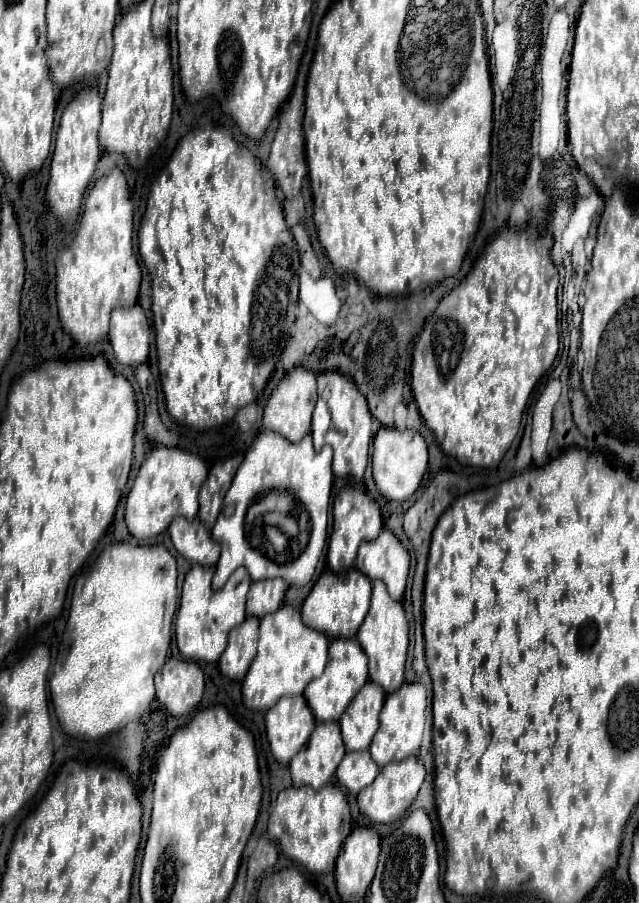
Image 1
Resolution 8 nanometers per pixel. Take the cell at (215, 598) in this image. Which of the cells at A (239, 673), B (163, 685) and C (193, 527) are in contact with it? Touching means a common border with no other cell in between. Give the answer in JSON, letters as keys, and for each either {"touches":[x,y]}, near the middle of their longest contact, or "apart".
{"A":{"touches":[228,638]},"B":{"touches":[191,660]},"C":{"touches":[202,566]}}

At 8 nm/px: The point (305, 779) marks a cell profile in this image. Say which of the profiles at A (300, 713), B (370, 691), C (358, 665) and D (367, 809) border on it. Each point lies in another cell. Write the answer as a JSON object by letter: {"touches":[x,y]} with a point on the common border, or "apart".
{"A":{"touches":[303,745]},"B":{"touches":[341,737]},"C":{"touches":[327,721]},"D":"apart"}

